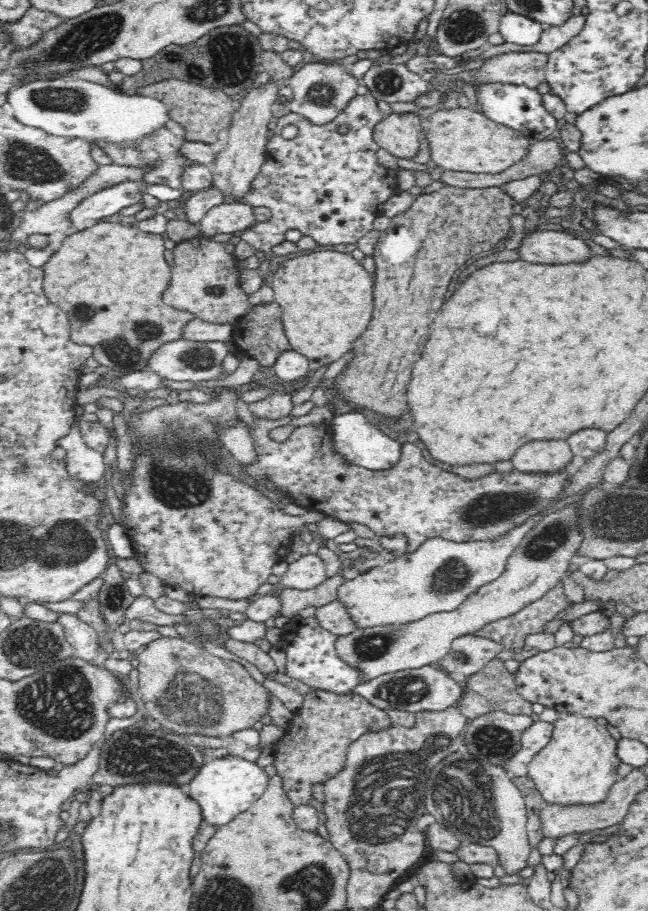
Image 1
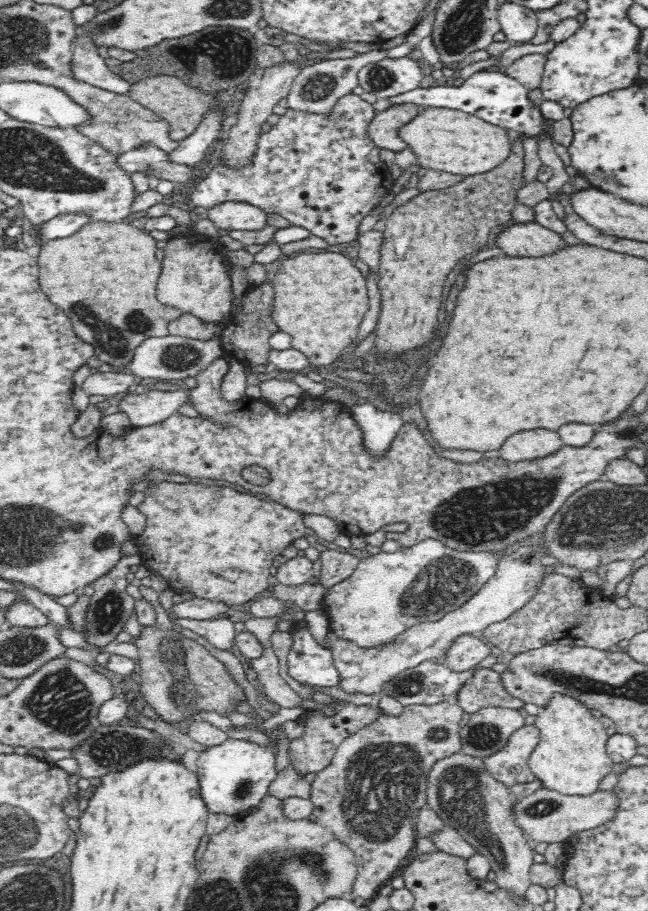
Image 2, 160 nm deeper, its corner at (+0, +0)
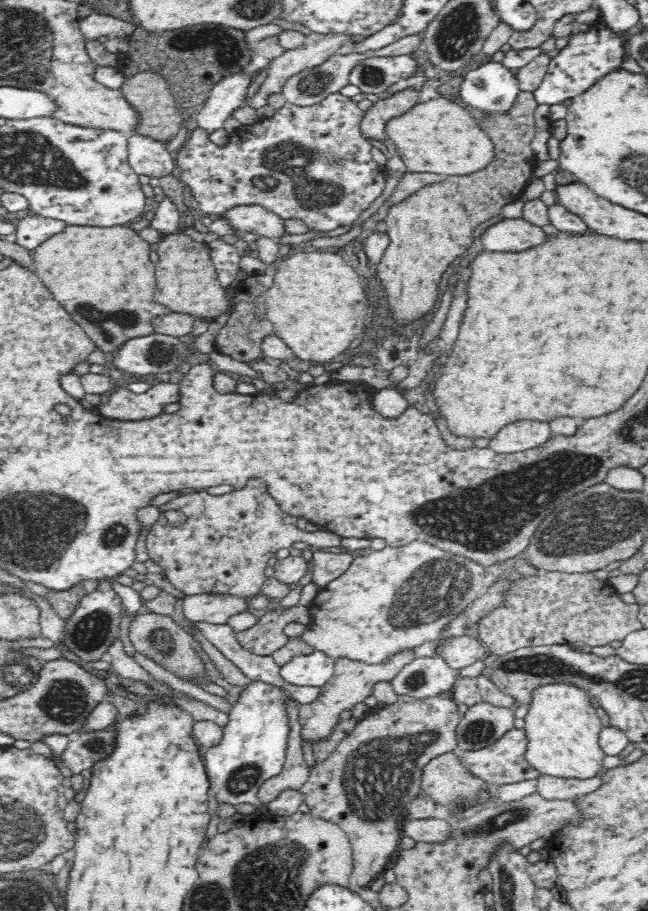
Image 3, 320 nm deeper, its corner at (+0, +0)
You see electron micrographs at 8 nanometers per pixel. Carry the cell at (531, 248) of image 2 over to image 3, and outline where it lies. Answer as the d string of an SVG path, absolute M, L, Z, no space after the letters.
M506 219L486 229L482 244L490 252L524 252L544 245L549 235L526 219Z

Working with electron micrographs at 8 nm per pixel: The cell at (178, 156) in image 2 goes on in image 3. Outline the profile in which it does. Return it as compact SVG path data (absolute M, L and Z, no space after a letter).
M245 71L217 82L202 104L202 110L198 112L197 128L208 135L222 130L226 118L230 118L234 111L240 109L240 104L247 99L249 84L250 74Z

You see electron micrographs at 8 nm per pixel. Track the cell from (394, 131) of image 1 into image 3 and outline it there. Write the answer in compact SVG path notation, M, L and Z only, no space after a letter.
M406 88L396 92L394 95L385 96L378 100L373 106L366 110L366 116L362 118L360 124L363 135L378 142L387 141L386 125L390 120L398 118L412 110L419 104L419 94L417 88Z

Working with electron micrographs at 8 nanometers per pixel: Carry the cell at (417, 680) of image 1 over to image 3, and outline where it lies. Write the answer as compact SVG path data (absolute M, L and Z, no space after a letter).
M439 655L418 657L393 678L389 683L399 696L411 696L420 700L451 692L455 682L461 678L460 671L448 666Z

